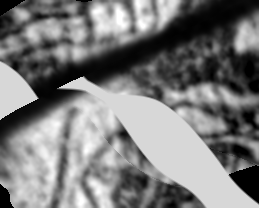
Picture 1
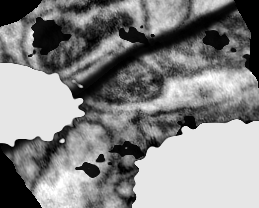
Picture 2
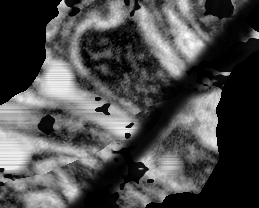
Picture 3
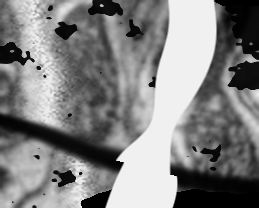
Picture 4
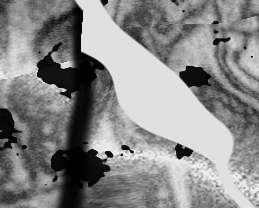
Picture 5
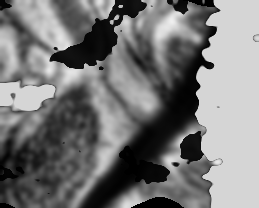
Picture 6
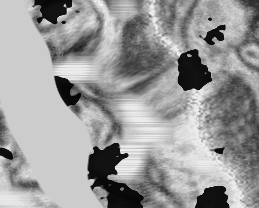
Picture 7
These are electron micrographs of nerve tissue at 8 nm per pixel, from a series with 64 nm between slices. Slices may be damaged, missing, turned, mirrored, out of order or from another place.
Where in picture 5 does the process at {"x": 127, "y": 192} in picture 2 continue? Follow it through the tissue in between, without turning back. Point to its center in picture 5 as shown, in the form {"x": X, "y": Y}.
{"x": 234, "y": 44}

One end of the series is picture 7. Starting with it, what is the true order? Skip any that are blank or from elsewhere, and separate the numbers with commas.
7, 6, 1, 3, 4, 5, 2

